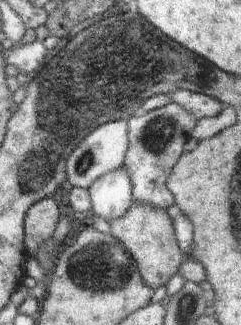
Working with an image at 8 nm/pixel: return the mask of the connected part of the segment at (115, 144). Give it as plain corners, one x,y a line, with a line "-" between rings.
125,120
107,122
92,134
89,134
82,142
77,145
76,150
69,155
67,162
68,181
67,186
83,187
89,189
101,175
107,175
111,171
121,169
127,160
128,152
128,129

